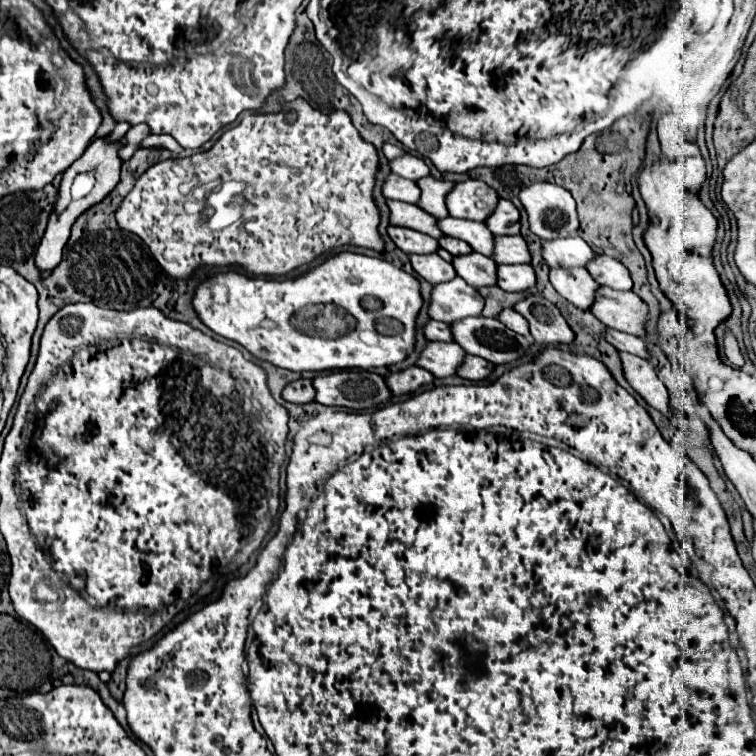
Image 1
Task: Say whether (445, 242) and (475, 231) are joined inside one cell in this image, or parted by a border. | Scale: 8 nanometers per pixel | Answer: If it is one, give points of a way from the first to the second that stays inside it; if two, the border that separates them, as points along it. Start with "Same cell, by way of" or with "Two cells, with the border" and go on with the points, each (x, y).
Two cells, with the border (444, 235), (464, 240), (471, 246), (472, 251)

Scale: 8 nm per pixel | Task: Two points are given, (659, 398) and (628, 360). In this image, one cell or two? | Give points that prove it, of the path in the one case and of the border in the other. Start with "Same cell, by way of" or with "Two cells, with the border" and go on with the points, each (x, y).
Same cell, by way of (637, 383)

